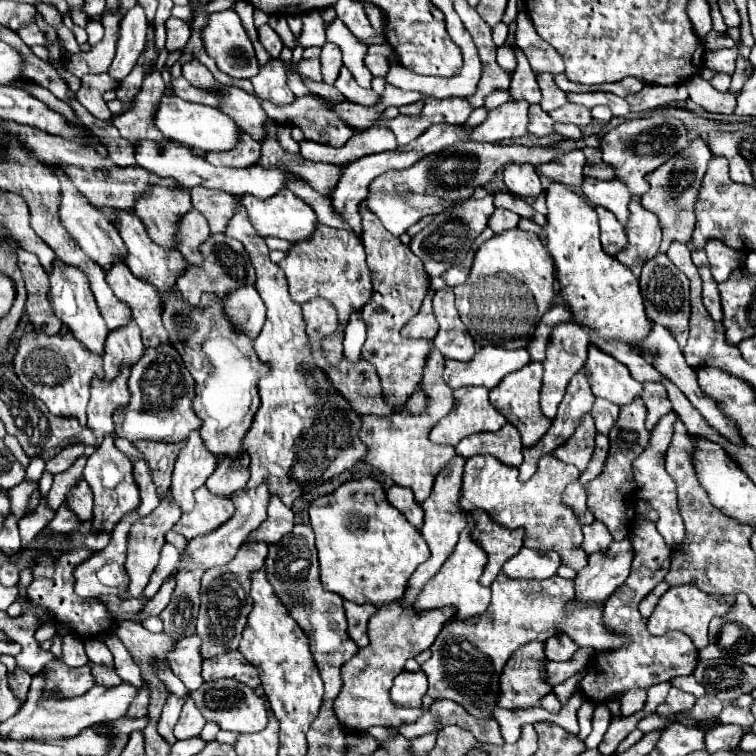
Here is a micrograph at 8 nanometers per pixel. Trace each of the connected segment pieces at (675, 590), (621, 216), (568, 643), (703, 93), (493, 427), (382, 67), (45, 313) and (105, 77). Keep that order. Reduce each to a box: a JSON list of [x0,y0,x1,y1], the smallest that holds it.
[[648,585,734,649],[582,177,632,225],[544,635,578,661],[686,75,736,113],[428,387,506,447],[364,55,388,77],[16,249,62,335],[76,73,116,121]]

